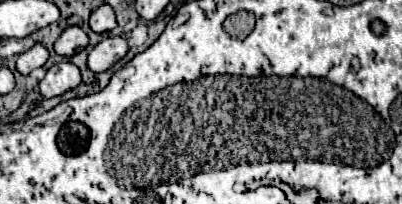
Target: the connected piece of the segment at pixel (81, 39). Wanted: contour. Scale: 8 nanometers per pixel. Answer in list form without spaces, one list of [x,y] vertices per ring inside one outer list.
[[[72,26],[72,28],[66,28],[62,32],[62,36],[54,44],[54,50],[56,50],[56,54],[60,54],[64,58],[72,58],[74,54],[84,50],[86,46],[88,46],[86,32],[82,28],[78,28],[78,26]]]

